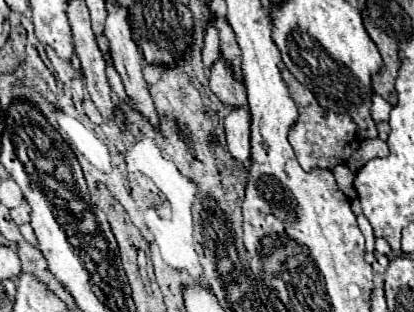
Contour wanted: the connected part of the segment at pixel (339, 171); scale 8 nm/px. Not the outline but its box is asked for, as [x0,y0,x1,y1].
[334,165,356,199]

